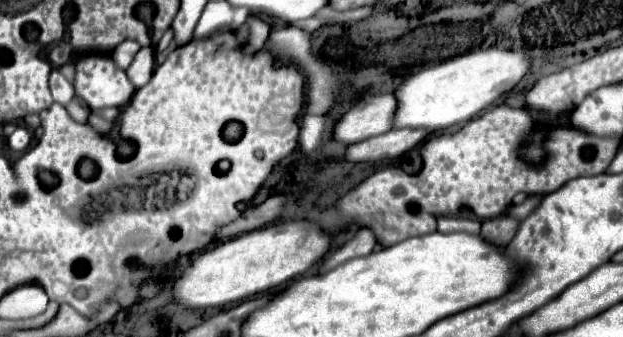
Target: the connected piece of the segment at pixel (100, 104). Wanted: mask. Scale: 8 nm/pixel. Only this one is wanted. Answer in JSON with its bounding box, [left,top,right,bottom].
[73,54,135,110]

